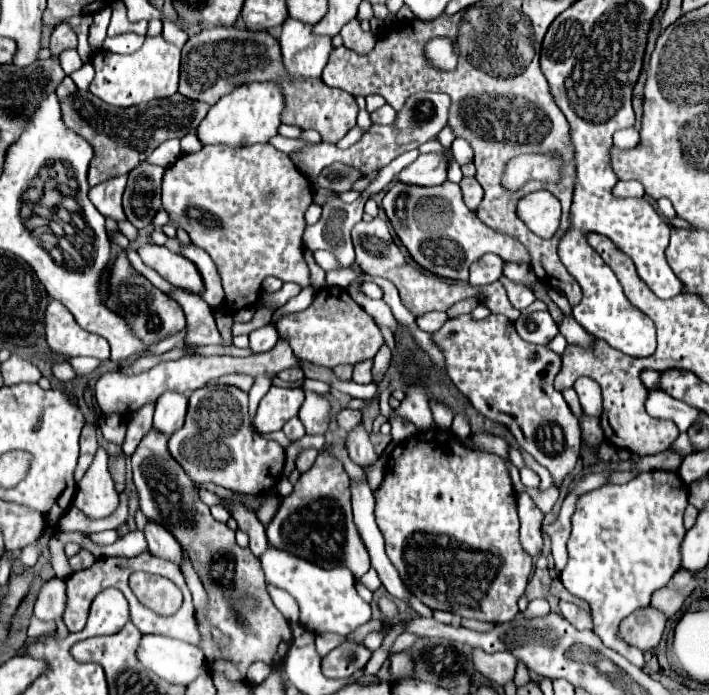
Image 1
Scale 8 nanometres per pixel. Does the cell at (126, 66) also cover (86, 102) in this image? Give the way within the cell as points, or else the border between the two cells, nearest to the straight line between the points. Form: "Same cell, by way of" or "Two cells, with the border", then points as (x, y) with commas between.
Two cells, with the border (88, 90), (104, 103), (121, 108), (135, 107), (156, 99), (165, 99), (178, 92)

